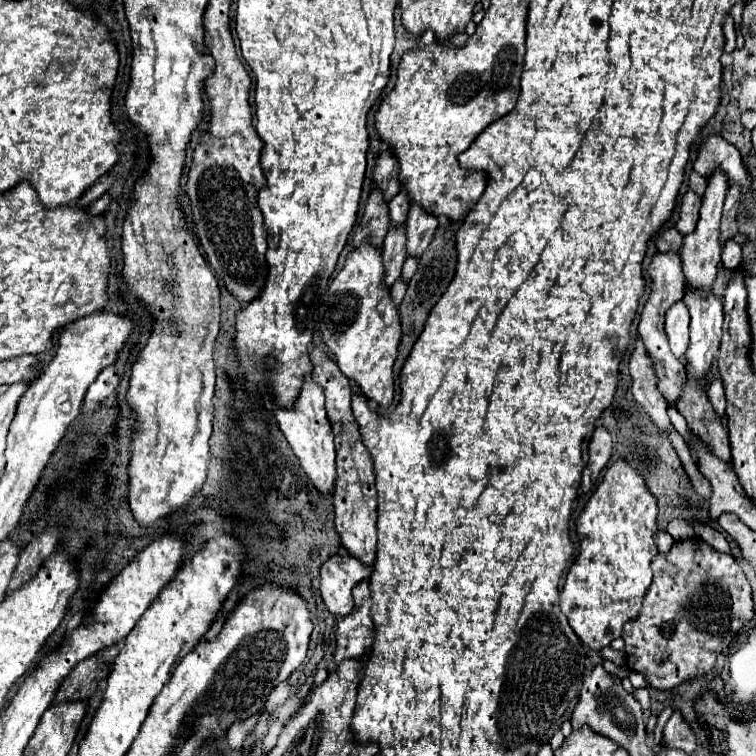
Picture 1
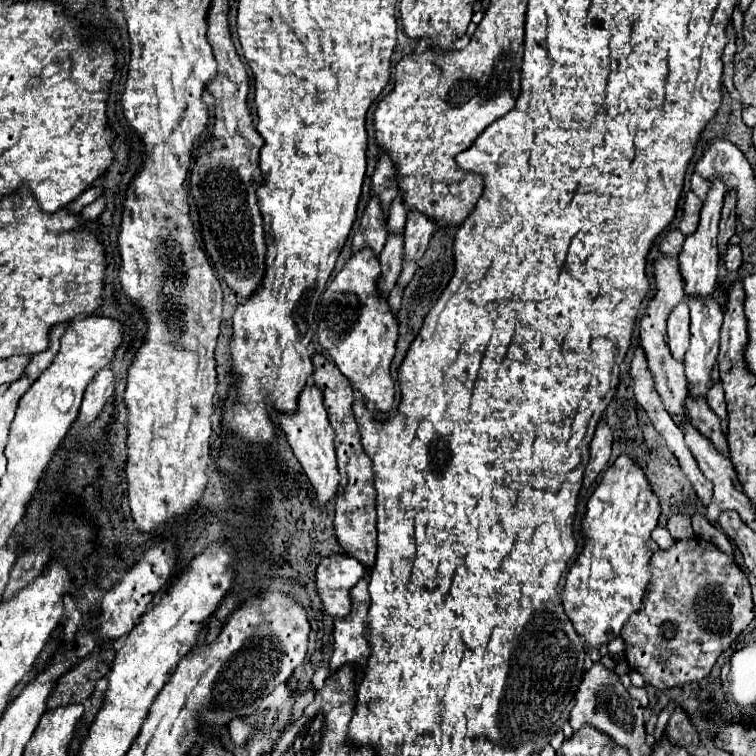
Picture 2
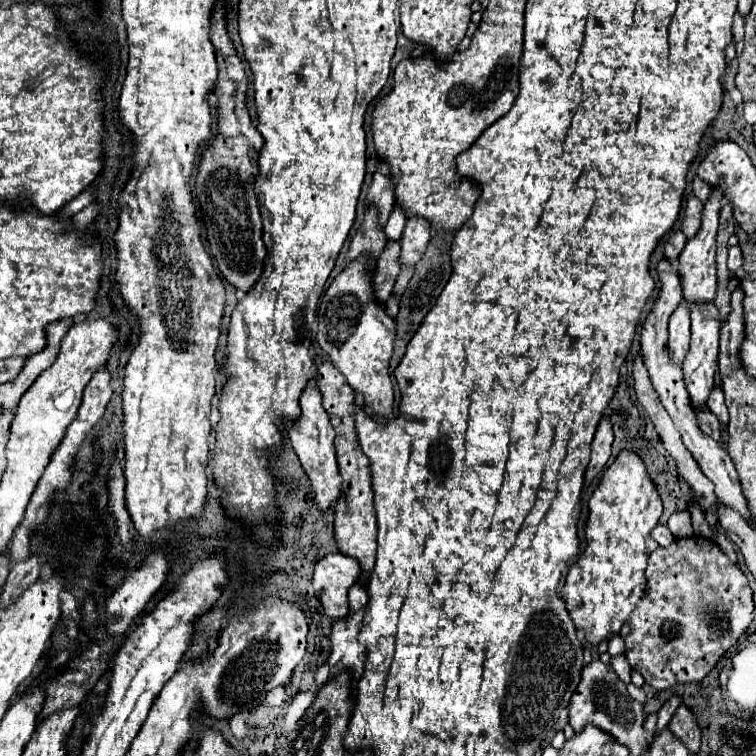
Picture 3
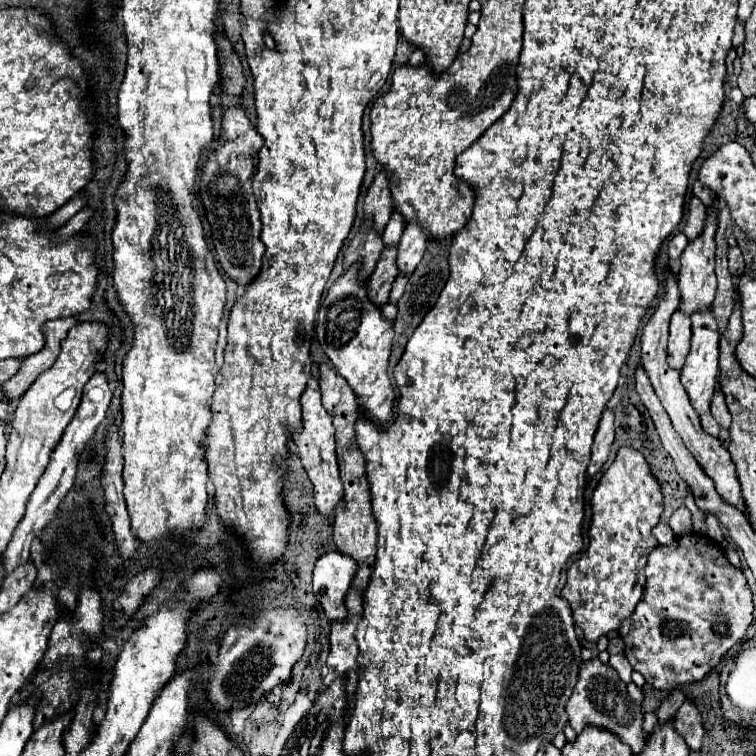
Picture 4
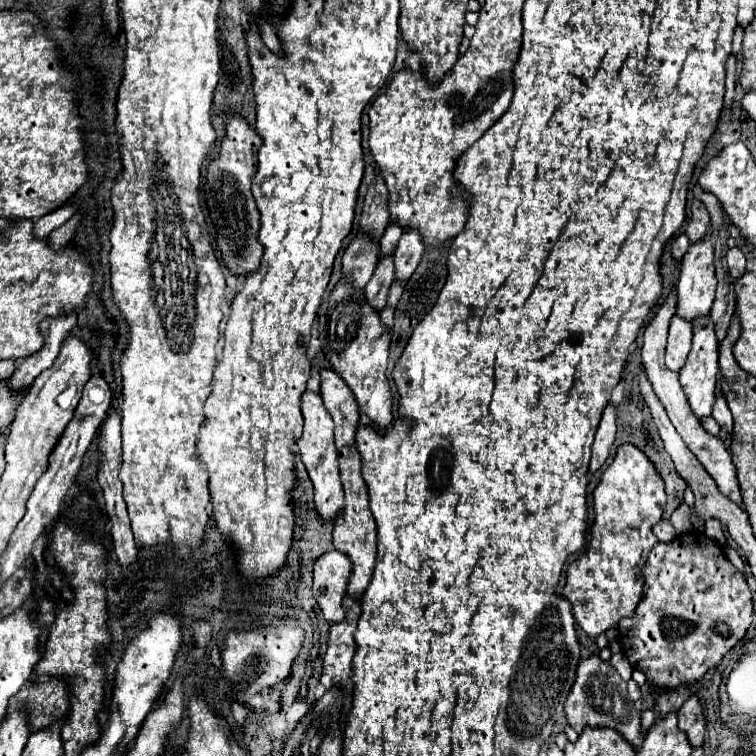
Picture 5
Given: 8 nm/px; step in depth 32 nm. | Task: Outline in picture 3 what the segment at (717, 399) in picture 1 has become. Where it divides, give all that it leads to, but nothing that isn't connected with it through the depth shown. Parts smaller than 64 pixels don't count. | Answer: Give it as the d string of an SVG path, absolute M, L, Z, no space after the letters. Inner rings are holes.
M714 388L714 392L710 394L708 408L710 408L710 412L720 420L722 426L728 426L730 416L728 416L728 410L726 410L726 404L724 404L724 394L722 394L720 388Z

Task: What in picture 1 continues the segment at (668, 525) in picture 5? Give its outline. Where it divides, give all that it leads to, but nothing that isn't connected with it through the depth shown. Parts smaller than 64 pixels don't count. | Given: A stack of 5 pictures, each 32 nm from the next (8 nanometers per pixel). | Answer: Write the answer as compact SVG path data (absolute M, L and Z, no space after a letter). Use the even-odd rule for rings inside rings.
M658 530L654 534L654 542L656 542L656 546L658 546L660 552L668 552L672 548L672 544L674 544L674 538L666 530Z

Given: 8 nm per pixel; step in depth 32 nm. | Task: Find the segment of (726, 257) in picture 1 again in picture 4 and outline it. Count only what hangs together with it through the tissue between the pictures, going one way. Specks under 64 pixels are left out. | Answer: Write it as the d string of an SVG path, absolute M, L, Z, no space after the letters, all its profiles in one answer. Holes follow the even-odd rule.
M738 246L728 250L728 268L730 268L732 276L740 276L744 272L744 258L742 258L742 252Z

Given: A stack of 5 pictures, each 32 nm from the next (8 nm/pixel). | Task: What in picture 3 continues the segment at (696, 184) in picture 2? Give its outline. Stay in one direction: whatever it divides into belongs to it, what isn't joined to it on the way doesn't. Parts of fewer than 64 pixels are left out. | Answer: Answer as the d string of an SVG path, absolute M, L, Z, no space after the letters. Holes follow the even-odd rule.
M696 176L694 178L694 196L698 196L702 202L706 202L710 198L710 192L712 192L712 188Z

